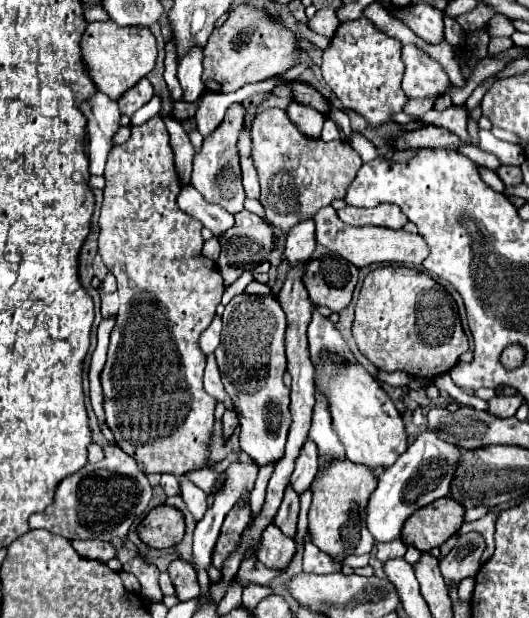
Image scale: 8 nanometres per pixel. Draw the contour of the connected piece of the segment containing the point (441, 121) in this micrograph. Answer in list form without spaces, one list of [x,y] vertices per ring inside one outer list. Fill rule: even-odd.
[[[450,106],[444,112],[430,110],[424,116],[416,118],[416,122],[422,122],[422,124],[436,124],[436,126],[448,128],[450,132],[456,132],[456,136],[460,136],[460,140],[470,142],[470,136],[466,130],[466,120],[468,120],[466,108],[458,108],[458,106]]]

